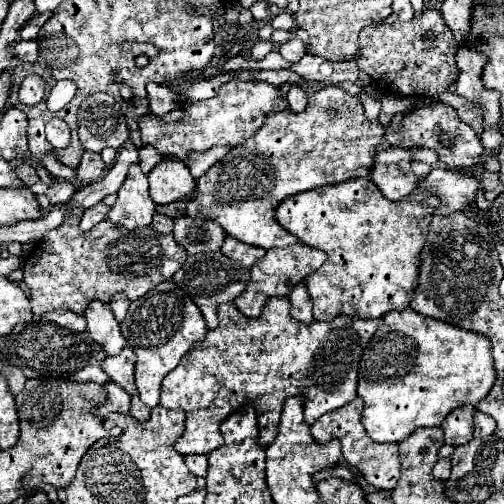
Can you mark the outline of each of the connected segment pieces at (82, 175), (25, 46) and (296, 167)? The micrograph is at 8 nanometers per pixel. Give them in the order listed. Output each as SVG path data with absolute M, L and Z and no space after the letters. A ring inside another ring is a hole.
M84 153L80 165L76 167L76 183L92 183L104 175L106 165L102 163L98 153Z
M20 39L16 43L14 55L16 55L18 61L30 61L30 63L36 61L36 57L38 57L38 45L36 45L36 41L24 41L24 39Z
M328 85L316 91L304 111L294 113L290 109L284 111L270 111L266 115L266 123L242 145L234 147L228 157L212 165L200 179L198 179L198 197L188 201L186 217L204 217L220 223L226 235L254 247L272 249L272 247L288 247L298 243L294 235L282 229L274 219L274 207L296 193L316 189L322 185L342 183L354 177L366 177L372 163L376 149L384 145L384 127L378 121L368 121L356 97L350 97L342 87ZM328 109L336 109L336 115L328 113Z

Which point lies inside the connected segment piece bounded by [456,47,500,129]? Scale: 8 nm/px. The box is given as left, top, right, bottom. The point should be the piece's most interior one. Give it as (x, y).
(470, 64)

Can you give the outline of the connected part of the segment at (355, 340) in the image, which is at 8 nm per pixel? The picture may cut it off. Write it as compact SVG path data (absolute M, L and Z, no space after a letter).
M272 297L260 317L244 317L232 303L218 305L218 327L192 345L182 363L162 379L160 405L186 413L184 435L174 443L182 455L210 453L222 445L218 425L240 405L252 405L260 423L260 445L268 447L278 431L278 419L286 397L304 397L310 425L324 413L346 405L356 397L358 361L376 333L380 319L362 321L354 317L334 317L332 321L312 321L304 325L290 317L290 301Z

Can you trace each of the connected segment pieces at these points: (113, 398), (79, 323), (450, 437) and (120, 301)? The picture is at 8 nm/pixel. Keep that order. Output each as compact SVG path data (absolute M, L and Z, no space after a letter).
M108 381L104 385L106 393L108 393L108 401L104 401L104 405L98 405L98 409L94 411L100 419L104 419L108 413L112 411L118 411L118 413L128 413L128 407L130 407L130 395L126 391L120 389L120 385Z
M50 311L50 313L44 313L42 319L56 323L60 327L66 327L70 331L84 331L86 329L86 319L82 315L72 313L72 311Z
M462 405L452 413L448 413L448 417L442 421L444 441L448 445L462 445L472 439L472 431L474 431L472 413L474 413L472 405Z
M118 293L116 297L112 297L112 313L116 317L116 321L122 321L126 317L126 311L128 311L128 297L124 297L122 293Z

